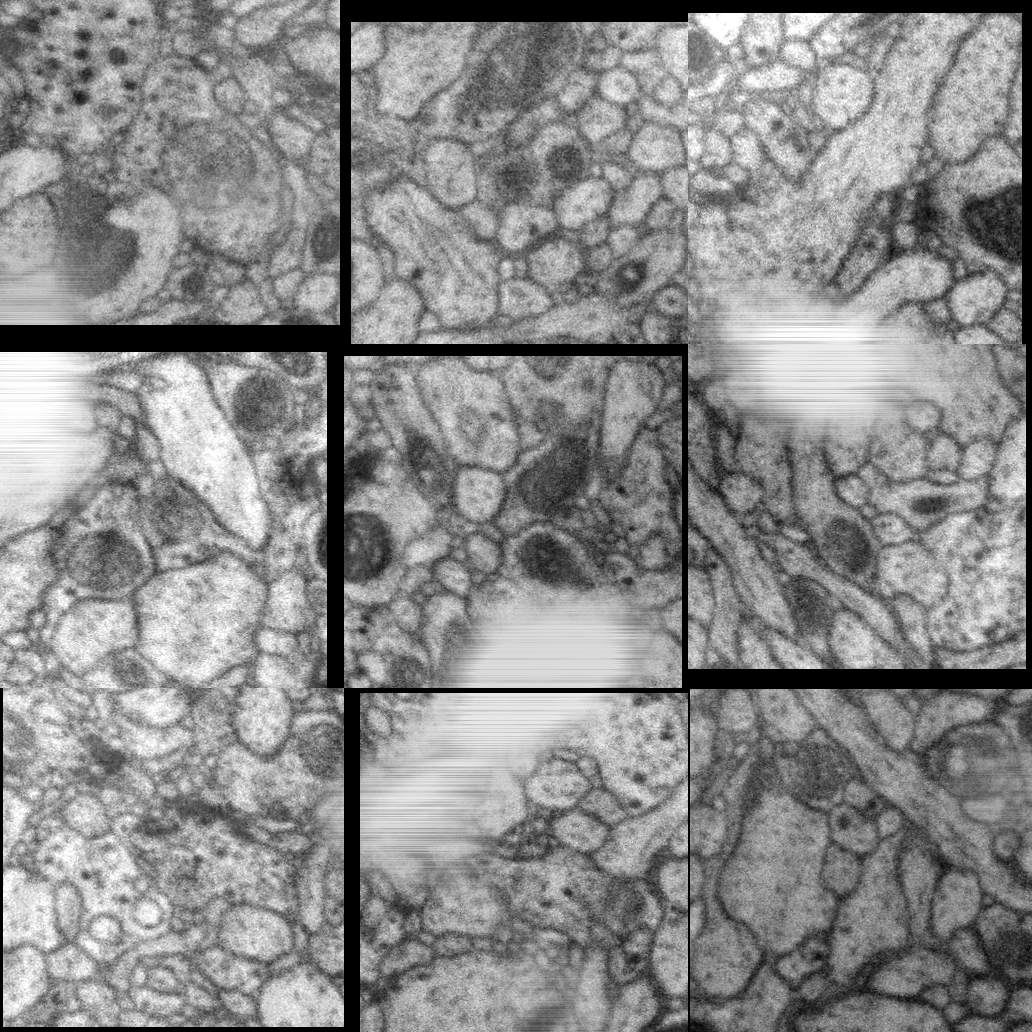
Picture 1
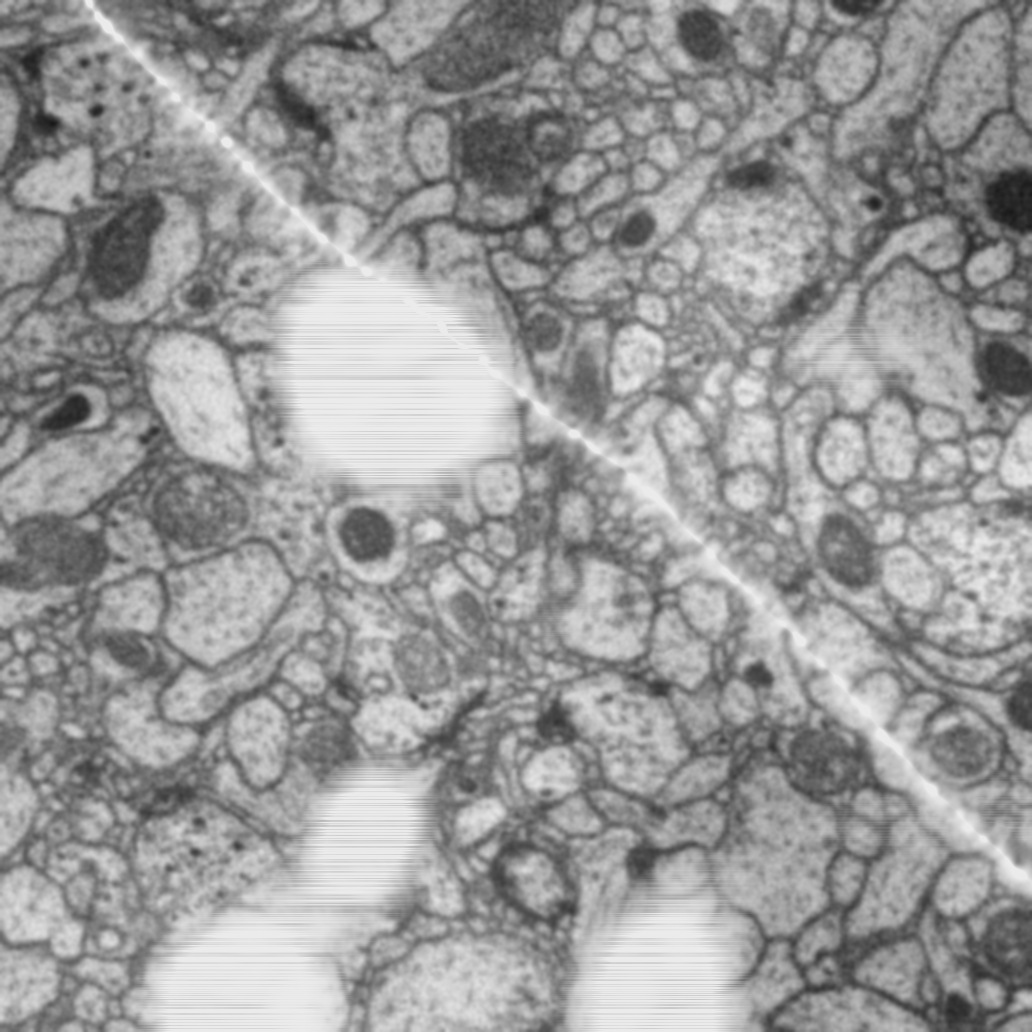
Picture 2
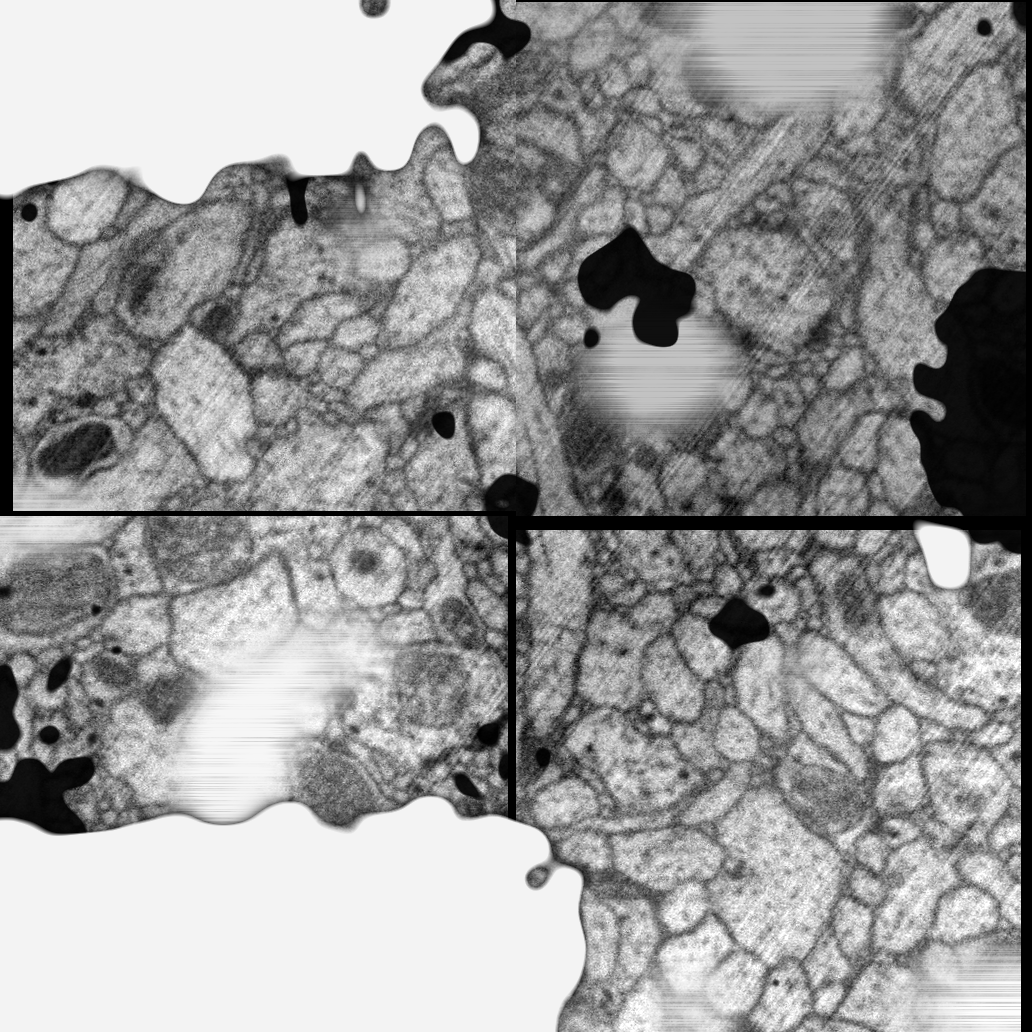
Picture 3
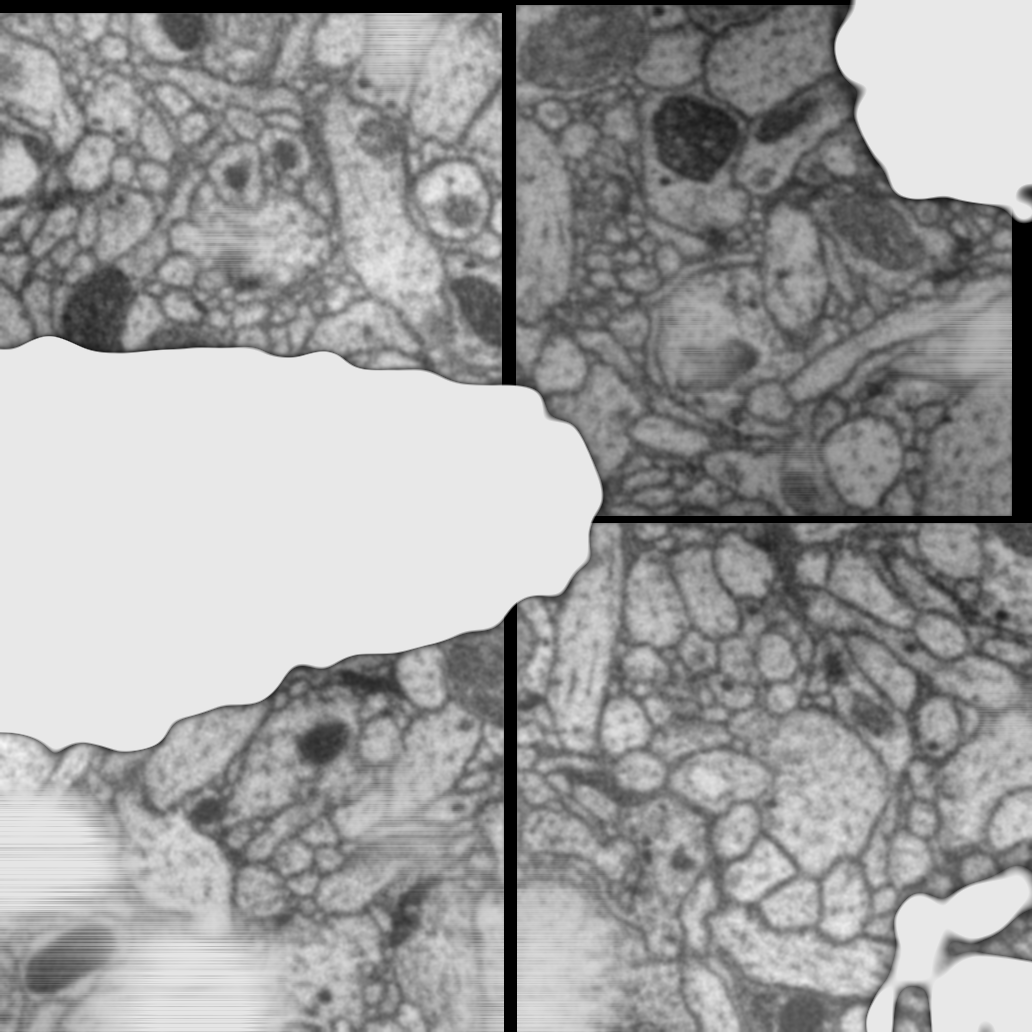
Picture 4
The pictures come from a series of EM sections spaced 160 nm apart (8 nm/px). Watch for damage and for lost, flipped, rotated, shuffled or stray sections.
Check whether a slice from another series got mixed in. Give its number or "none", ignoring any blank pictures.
none

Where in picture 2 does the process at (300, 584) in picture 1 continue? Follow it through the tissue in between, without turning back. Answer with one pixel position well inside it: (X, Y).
(196, 695)

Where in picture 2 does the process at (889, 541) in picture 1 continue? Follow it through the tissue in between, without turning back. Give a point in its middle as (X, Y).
(891, 529)

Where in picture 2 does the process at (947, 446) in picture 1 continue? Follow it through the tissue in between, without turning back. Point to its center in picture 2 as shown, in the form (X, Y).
(942, 465)

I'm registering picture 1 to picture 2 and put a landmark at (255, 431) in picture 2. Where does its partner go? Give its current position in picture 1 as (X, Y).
(235, 435)

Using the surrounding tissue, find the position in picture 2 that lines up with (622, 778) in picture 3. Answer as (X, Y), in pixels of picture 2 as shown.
(623, 733)

